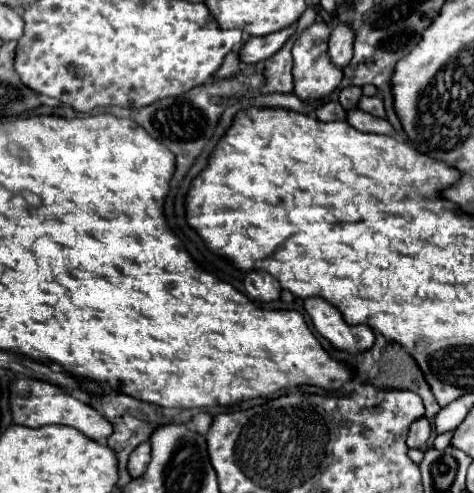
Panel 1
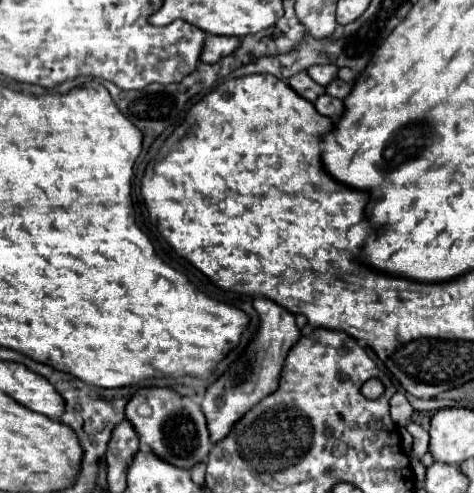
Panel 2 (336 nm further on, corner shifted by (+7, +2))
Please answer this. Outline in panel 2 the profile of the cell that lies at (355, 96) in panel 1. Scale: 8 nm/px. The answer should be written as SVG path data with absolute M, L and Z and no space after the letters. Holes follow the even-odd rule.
M315 65L315 67L309 67L307 69L307 73L309 73L309 77L315 81L315 83L319 83L319 85L323 85L323 87L327 87L335 77L337 77L337 67L335 65Z

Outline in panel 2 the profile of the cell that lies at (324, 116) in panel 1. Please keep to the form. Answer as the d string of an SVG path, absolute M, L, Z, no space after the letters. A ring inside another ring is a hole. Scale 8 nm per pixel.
M305 71L293 75L293 77L289 79L289 85L291 85L303 99L307 99L307 101L311 101L311 103L313 103L317 97L321 97L321 93L325 95L325 89L323 89L321 85L313 83L313 79L309 79L309 75L307 75Z

